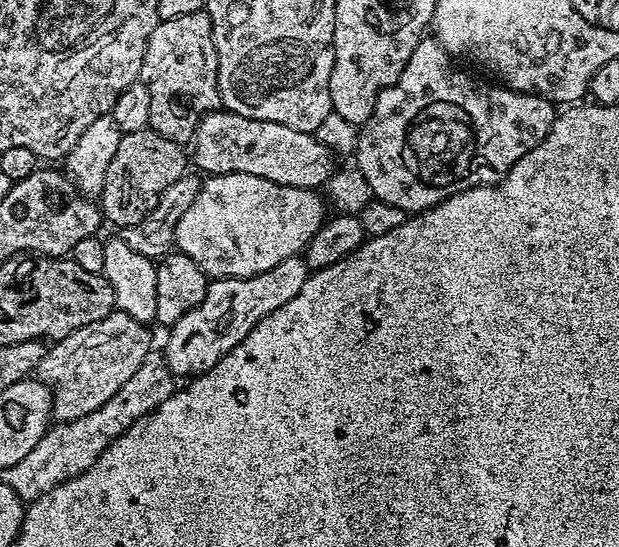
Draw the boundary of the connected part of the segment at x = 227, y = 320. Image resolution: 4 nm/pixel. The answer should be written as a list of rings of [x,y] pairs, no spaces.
[[[304,256],[283,259],[271,271],[263,271],[254,277],[218,277],[210,280],[207,295],[199,307],[187,311],[168,330],[163,356],[169,370],[178,378],[192,379],[211,371],[227,351],[231,351],[260,323],[271,311],[283,307],[299,295],[303,283],[307,283],[310,268]]]

